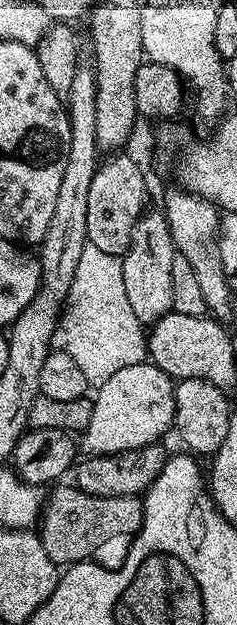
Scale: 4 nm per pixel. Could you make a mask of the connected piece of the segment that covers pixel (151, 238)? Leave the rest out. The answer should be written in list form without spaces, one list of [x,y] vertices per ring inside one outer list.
[[[146,210],[135,225],[131,245],[121,259],[123,286],[127,288],[127,301],[131,304],[131,313],[135,313],[135,317],[139,317],[139,321],[143,325],[158,323],[168,311],[173,310],[173,302],[171,301],[171,261],[174,254],[175,248],[173,238],[169,232],[169,222],[165,220],[164,214],[160,210]]]

